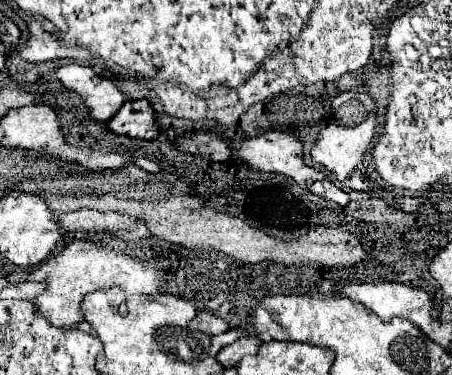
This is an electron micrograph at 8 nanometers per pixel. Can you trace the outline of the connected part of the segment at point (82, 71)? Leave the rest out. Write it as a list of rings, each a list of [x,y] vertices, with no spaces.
[[[64,65],[58,69],[58,79],[72,91],[76,91],[83,103],[90,107],[96,121],[110,121],[120,107],[128,101],[124,91],[110,79],[100,77],[92,67]]]

